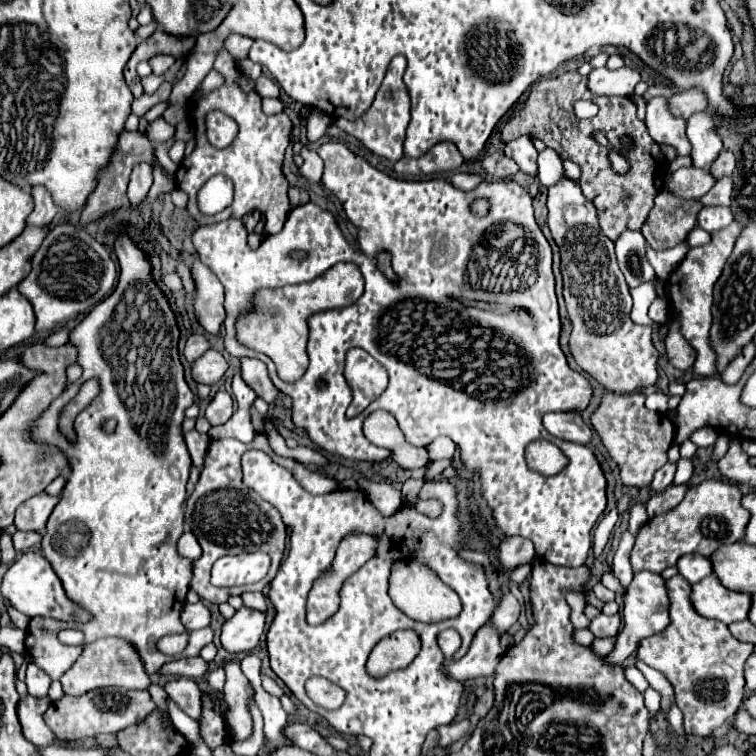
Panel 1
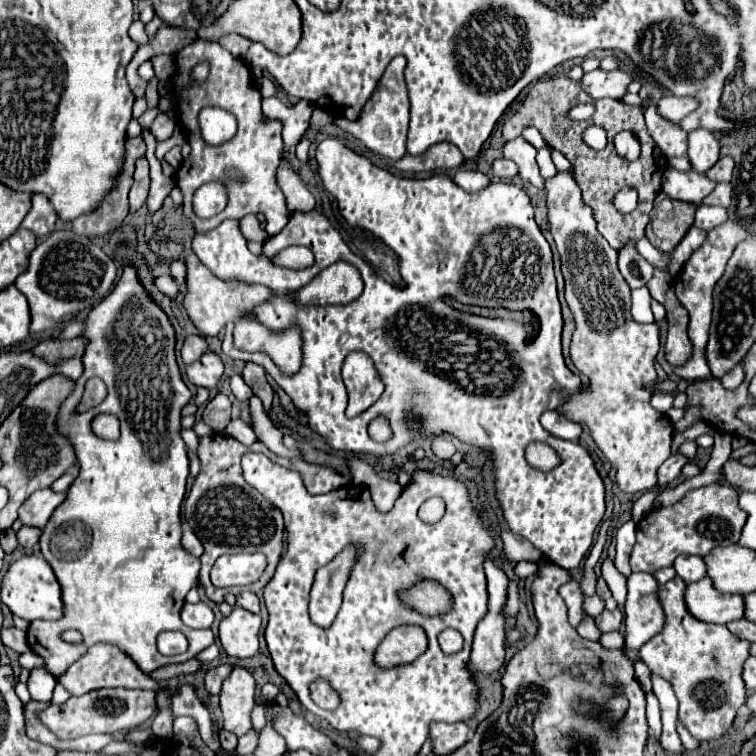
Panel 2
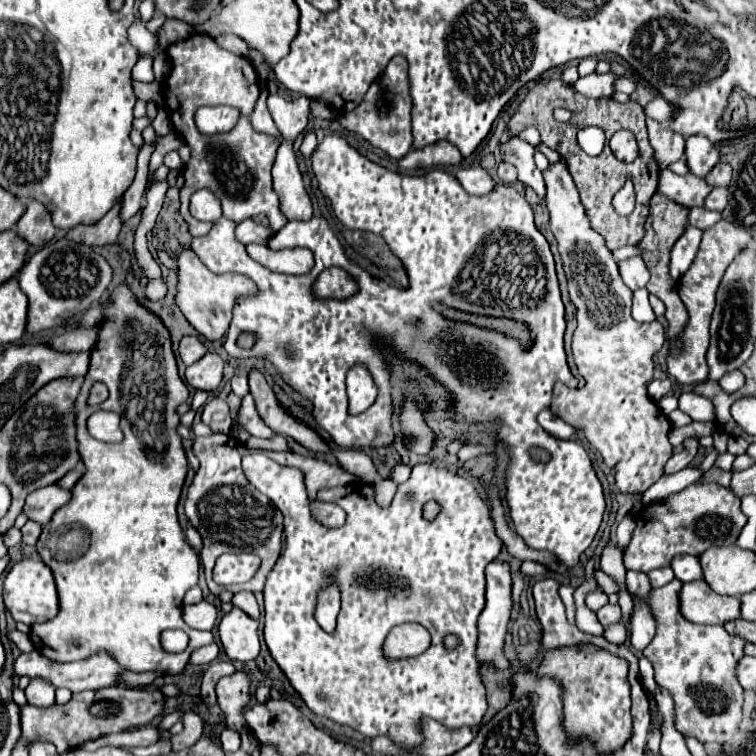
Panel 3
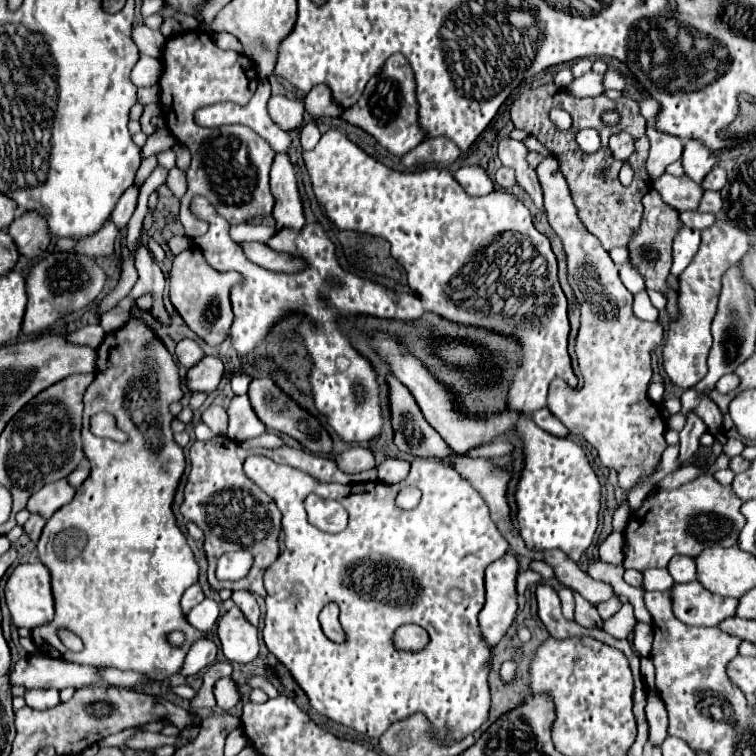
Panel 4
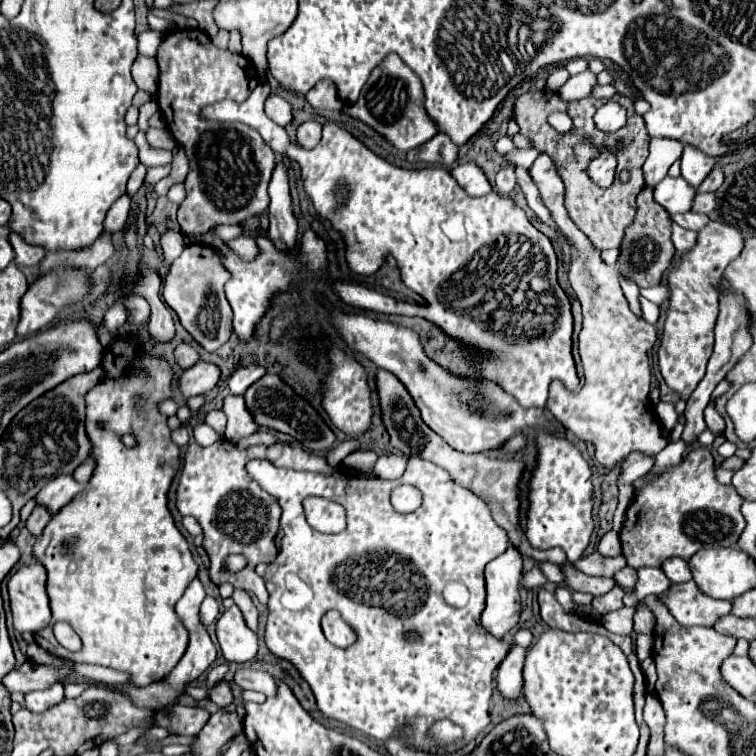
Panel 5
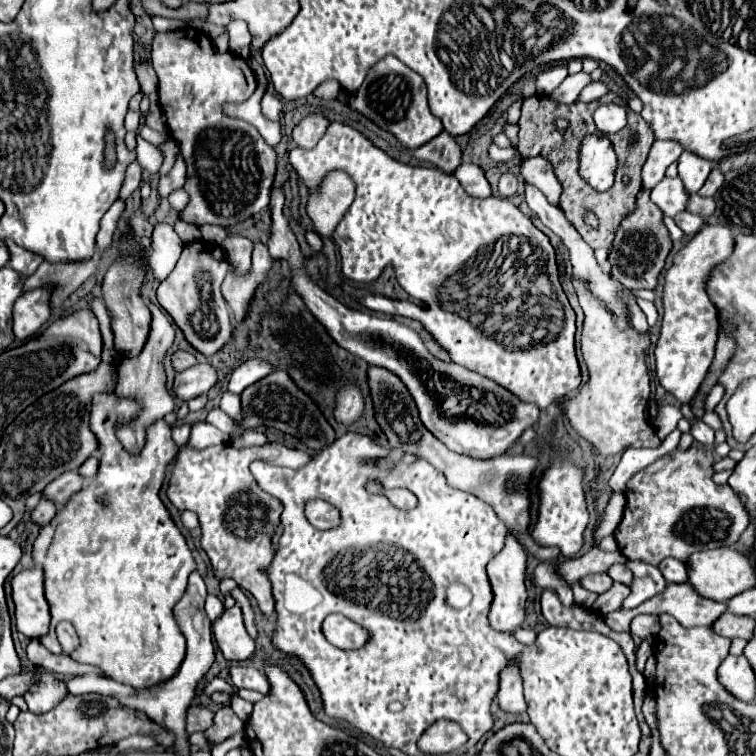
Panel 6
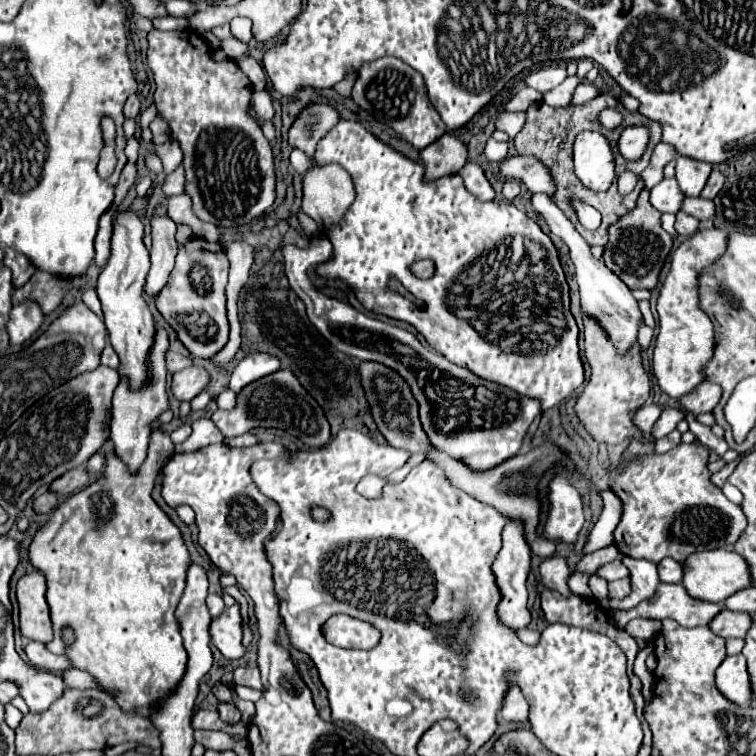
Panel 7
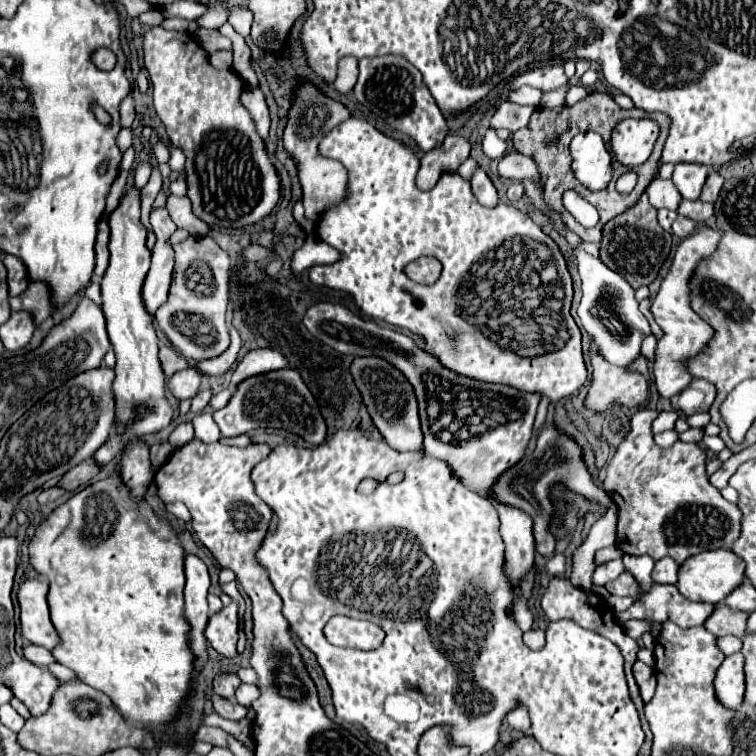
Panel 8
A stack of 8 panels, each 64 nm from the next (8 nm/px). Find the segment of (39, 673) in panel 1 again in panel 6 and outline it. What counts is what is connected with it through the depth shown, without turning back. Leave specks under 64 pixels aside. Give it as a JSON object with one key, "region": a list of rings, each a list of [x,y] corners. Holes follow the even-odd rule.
{"region":[[[42,672],[42,678],[38,678],[38,686],[34,686],[30,694],[24,694],[24,699],[30,712],[42,714],[46,710],[52,710],[66,694],[66,684],[56,674]]]}

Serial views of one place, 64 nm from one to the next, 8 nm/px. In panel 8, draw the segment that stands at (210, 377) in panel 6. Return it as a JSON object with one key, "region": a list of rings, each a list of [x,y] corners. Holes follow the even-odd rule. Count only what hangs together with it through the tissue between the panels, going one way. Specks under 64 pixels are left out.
{"region":[[[186,368],[170,378],[168,388],[174,398],[186,400],[186,398],[194,398],[198,394],[200,382],[202,382],[202,374],[196,368]]]}

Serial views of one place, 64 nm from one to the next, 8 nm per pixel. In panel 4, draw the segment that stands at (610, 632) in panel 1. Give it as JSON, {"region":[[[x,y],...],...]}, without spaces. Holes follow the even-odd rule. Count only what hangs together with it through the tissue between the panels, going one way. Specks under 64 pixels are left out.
{"region":[[[612,596],[608,602],[604,602],[604,604],[598,604],[598,614],[600,614],[600,618],[602,620],[608,620],[608,618],[612,618],[618,610],[620,610],[620,606],[622,606],[622,602],[616,598],[616,596]]]}

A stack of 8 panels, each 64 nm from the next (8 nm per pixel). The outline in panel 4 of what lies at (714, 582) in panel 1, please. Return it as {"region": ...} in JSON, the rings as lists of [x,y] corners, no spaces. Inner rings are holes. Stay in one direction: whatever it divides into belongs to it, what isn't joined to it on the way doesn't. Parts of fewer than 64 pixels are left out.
{"region":[[[698,580],[674,584],[674,614],[688,626],[718,626],[736,614],[738,600],[710,594]]]}

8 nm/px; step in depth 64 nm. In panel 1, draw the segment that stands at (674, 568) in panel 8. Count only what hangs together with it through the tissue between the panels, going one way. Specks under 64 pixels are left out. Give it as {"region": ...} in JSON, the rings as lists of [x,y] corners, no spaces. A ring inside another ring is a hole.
{"region":[[[682,556],[678,560],[678,570],[688,582],[700,582],[712,574],[712,562],[704,556]]]}

